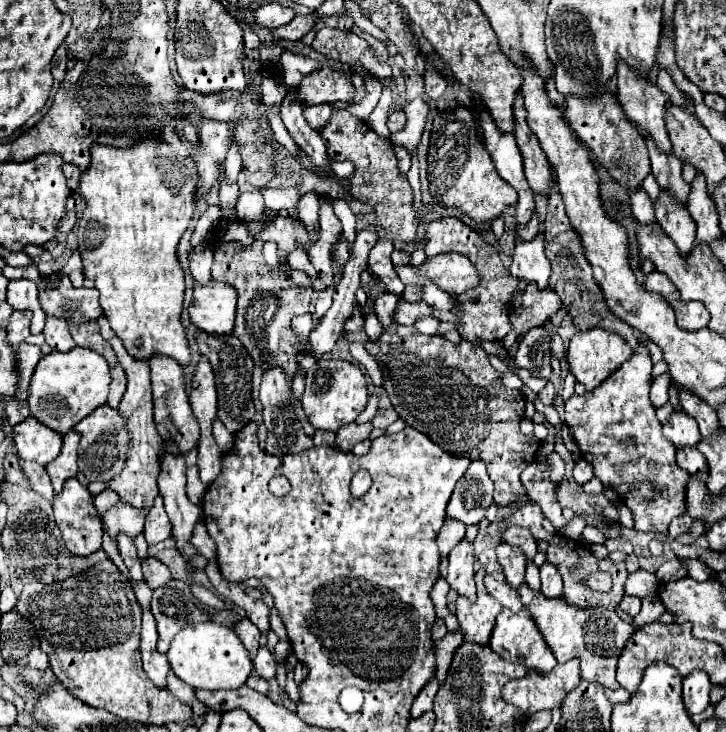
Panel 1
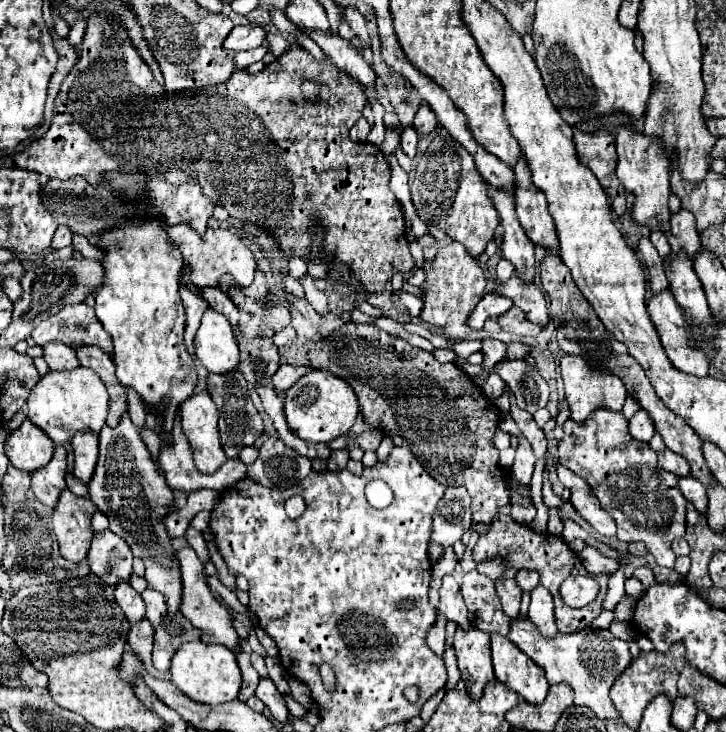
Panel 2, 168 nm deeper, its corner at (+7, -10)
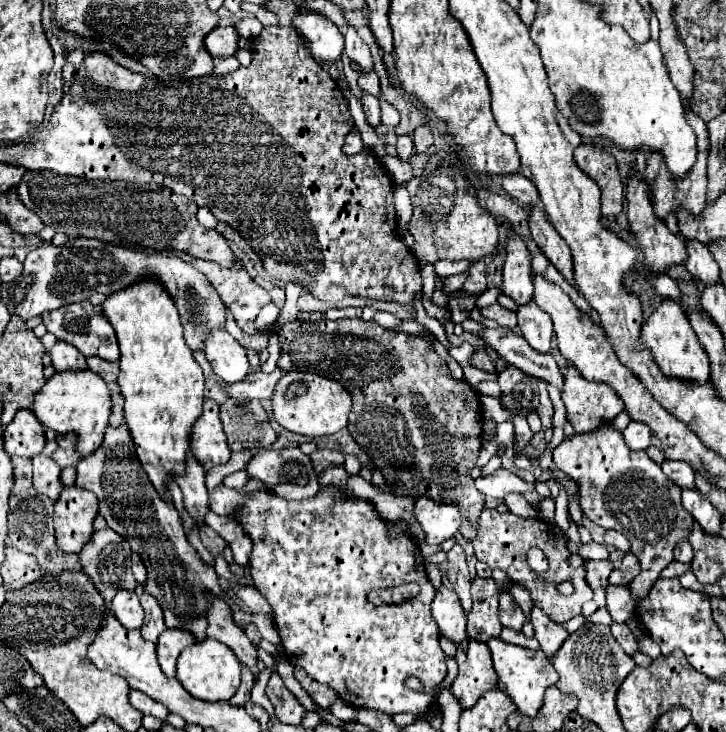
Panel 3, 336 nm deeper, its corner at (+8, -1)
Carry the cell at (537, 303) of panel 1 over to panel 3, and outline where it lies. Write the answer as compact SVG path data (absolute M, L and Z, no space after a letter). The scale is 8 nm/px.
M494 303L494 305L490 305L490 307L484 307L484 309L480 309L480 311L482 311L484 317L494 319L500 327L506 327L506 329L516 327L516 313L504 309L504 307L498 305L498 303Z

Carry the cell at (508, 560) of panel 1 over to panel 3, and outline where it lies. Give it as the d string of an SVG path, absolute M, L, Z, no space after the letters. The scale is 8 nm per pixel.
M502 593L500 595L500 607L498 607L498 617L500 617L500 623L504 627L510 627L514 631L522 631L522 625L526 621L522 609L518 607L518 603L512 599L512 595L508 593Z

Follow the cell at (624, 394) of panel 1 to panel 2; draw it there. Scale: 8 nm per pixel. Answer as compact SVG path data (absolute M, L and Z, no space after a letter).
M597 408L585 422L575 422L573 418L569 418L565 420L563 428L565 428L565 436L557 448L559 464L573 470L591 486L601 506L617 522L617 538L623 542L637 542L637 540L645 542L647 550L653 554L659 566L673 568L675 554L671 550L671 540L683 538L685 534L685 504L687 504L685 496L679 490L677 476L673 476L671 472L665 472L657 464L657 454L651 450L649 444L635 440L629 434L629 420L623 416L623 412Z

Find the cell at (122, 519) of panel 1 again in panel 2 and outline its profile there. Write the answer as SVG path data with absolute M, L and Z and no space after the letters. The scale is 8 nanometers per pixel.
M107 528L95 532L87 562L93 574L97 574L109 584L117 584L117 580L129 580L133 552L121 536L113 534Z

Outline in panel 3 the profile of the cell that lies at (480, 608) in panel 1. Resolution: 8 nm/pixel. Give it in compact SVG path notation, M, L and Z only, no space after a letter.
M468 641L466 651L456 653L456 663L460 667L450 691L462 705L462 709L472 709L486 691L494 691L498 675L492 667L490 651L486 643Z

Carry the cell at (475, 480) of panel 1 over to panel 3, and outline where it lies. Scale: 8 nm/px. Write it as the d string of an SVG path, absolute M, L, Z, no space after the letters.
M428 497L416 501L416 519L422 525L428 545L440 545L456 535L460 527L460 511L454 503L432 503Z

